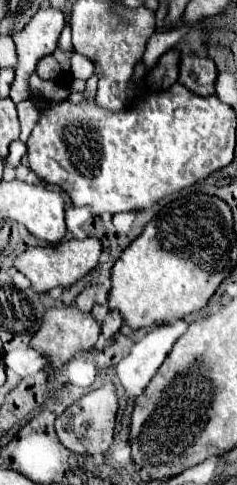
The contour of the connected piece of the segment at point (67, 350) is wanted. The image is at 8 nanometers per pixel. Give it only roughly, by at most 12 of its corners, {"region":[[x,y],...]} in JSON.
{"region":[[76,305],[48,309],[30,347],[52,373],[92,351],[100,327]]}

